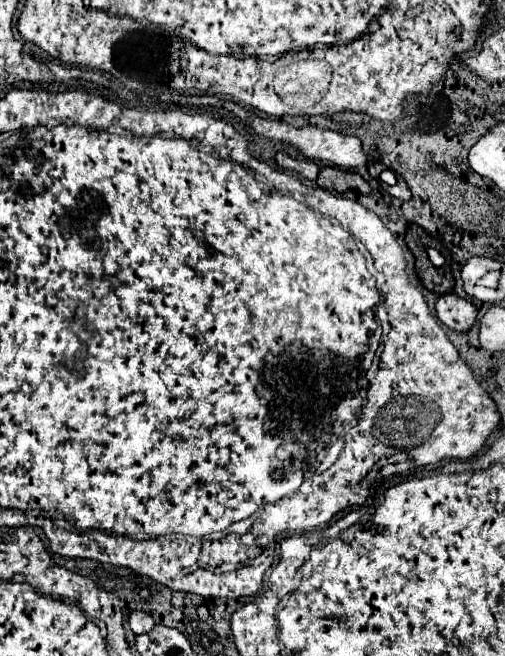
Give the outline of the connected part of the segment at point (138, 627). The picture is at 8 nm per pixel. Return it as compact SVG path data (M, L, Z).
M133 610L131 616L129 616L129 626L135 634L141 634L141 632L151 632L151 628L155 626L155 620L145 614L145 612L139 612L139 610Z

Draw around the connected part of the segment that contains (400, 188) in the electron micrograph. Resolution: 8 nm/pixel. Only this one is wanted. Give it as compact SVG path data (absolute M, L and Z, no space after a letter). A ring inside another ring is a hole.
M397 178L395 186L385 186L385 192L391 194L391 196L395 196L395 198L399 198L399 200L403 200L403 202L411 200L411 192L409 192L409 188L407 188L407 184L405 184L403 178Z

